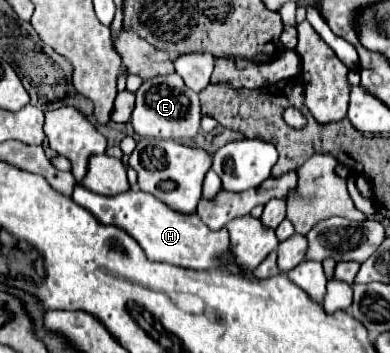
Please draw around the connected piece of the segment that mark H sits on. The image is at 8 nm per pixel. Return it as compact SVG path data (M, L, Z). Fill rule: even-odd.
M75 185L73 201L77 205L81 205L83 209L87 209L101 225L115 225L115 227L123 229L125 233L129 233L141 245L141 249L147 253L147 257L151 261L163 261L163 263L197 269L197 271L223 267L223 269L245 275L235 265L217 263L217 257L221 257L221 255L225 257L227 247L229 247L229 235L225 229L211 231L195 213L193 215L177 213L145 191L129 189L129 191L105 197L105 195L97 195L97 193L85 189L83 185Z

